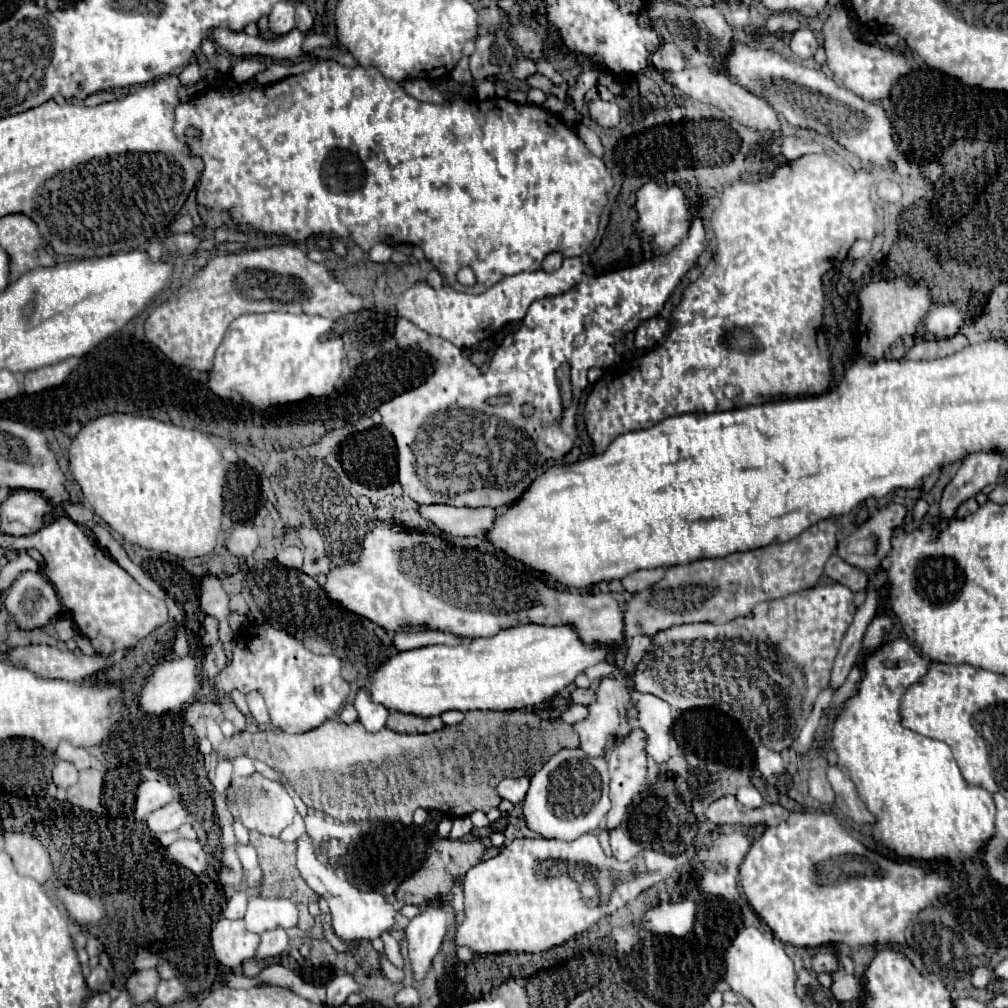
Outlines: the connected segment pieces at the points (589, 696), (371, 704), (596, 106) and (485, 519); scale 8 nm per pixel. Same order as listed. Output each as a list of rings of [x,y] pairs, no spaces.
[[[574,689],[570,695],[572,703],[582,703],[582,705],[592,705],[596,701],[596,691],[594,689]]]
[[[368,687],[358,689],[356,699],[354,699],[354,707],[358,711],[358,719],[362,721],[362,725],[368,731],[380,731],[386,725],[386,719],[390,715],[390,711],[382,703],[376,703],[370,699]]]
[[[602,99],[590,101],[590,115],[598,125],[618,125],[620,123],[620,109],[616,103],[608,103]]]
[[[426,505],[420,509],[422,517],[432,521],[436,527],[450,535],[464,537],[482,537],[492,531],[496,521],[496,511],[492,507],[476,507],[476,509],[458,509],[450,505]]]

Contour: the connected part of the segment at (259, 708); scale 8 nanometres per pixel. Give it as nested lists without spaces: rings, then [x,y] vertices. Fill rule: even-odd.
[[[250,693],[246,697],[248,697],[248,707],[250,707],[250,713],[252,713],[252,719],[264,729],[276,729],[272,725],[272,721],[270,721],[270,715],[268,715],[268,709],[264,705],[264,699],[258,693]]]

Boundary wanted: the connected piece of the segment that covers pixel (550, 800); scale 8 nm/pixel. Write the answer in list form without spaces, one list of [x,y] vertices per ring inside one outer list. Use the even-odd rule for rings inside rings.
[[[582,749],[558,751],[532,779],[524,799],[524,819],[542,837],[572,841],[602,825],[610,809],[608,765],[602,757],[590,757]]]

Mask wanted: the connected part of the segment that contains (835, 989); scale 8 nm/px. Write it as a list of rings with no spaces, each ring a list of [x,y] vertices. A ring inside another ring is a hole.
[[[840,969],[834,973],[834,981],[832,981],[830,990],[838,1002],[852,1001],[860,993],[860,981],[856,979],[854,973],[848,975],[844,969]]]

